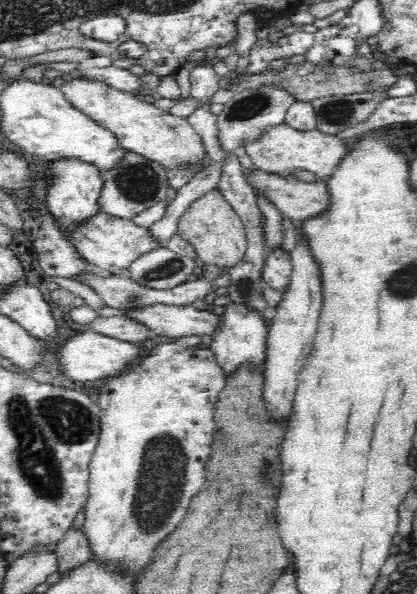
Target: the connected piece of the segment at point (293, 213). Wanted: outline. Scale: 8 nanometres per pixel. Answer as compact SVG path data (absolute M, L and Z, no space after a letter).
M251 168L246 174L246 184L264 200L270 202L282 218L288 218L292 222L319 214L328 205L328 194L323 179L315 182L303 182L293 175L271 174L269 171Z

